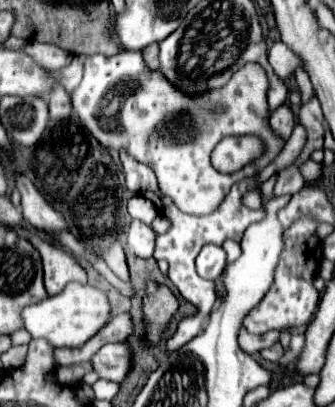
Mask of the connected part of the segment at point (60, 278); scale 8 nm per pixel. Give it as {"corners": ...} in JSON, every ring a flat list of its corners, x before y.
{"corners":[[38,243,38,251,42,255,44,285,48,295,58,295,70,281,86,283,86,271,74,261,70,253,50,243]]}

